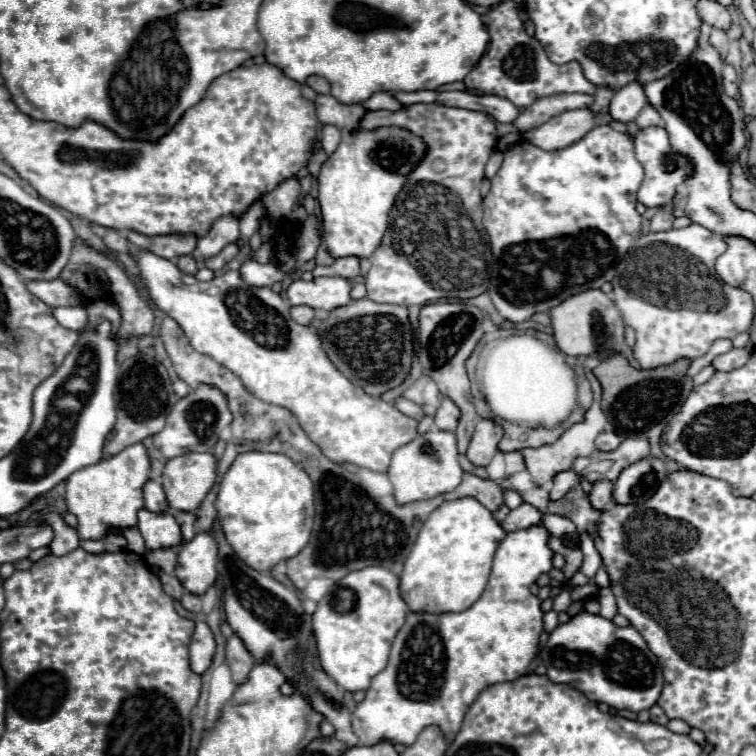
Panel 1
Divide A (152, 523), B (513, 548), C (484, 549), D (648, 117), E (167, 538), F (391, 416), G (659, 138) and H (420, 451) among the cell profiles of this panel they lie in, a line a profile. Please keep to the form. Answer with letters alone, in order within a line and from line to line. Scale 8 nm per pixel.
A E
B
C
D
F
G
H

